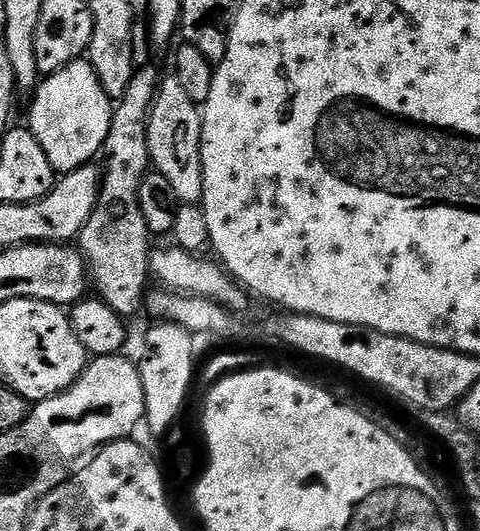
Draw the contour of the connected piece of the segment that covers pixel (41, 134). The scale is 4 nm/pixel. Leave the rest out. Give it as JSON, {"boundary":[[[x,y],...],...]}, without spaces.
{"boundary":[[[82,58],[48,75],[33,97],[27,124],[56,173],[70,174],[88,165],[92,157],[104,149],[114,114],[113,102],[101,88],[90,61]]]}

